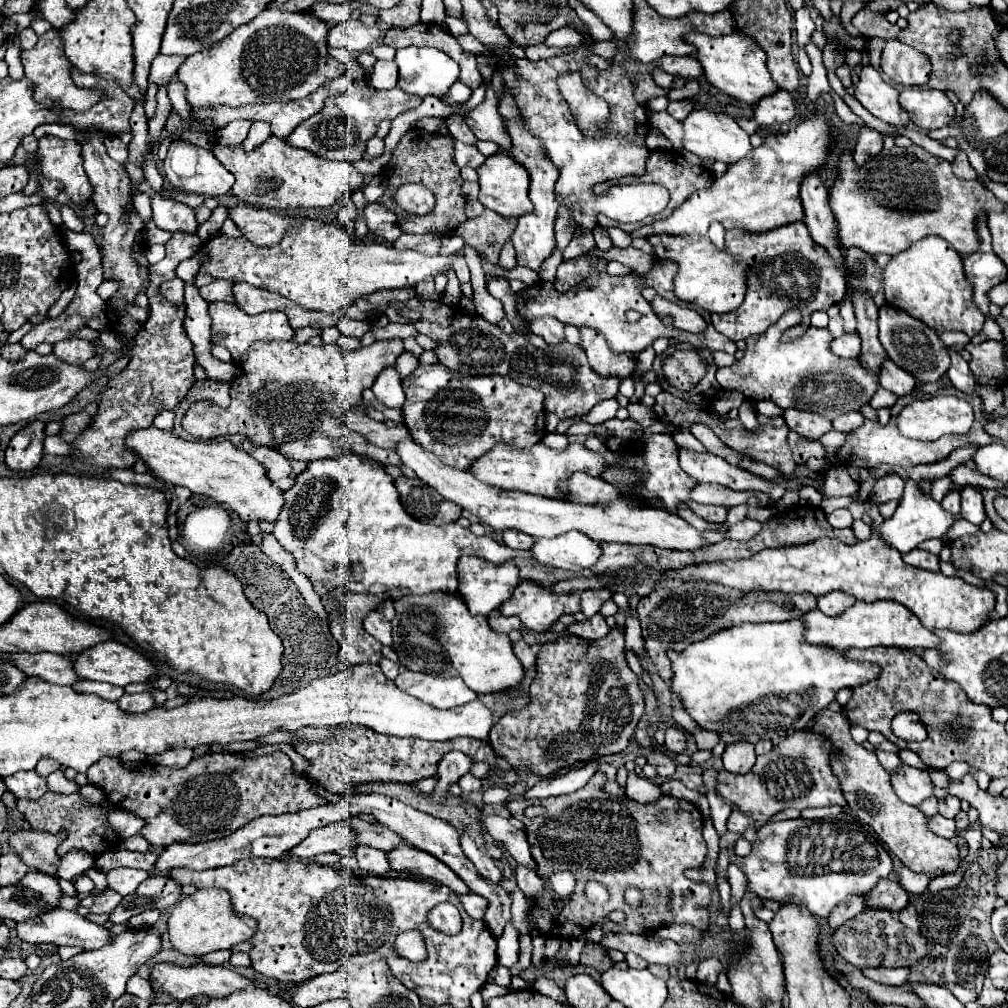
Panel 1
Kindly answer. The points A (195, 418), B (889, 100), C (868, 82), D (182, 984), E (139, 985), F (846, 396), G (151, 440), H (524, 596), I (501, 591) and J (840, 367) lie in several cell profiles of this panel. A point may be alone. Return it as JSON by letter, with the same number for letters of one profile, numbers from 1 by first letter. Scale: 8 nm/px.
{"A":1,"B":2,"C":2,"D":3,"E":4,"F":5,"G":6,"H":7,"I":8,"J":5}

